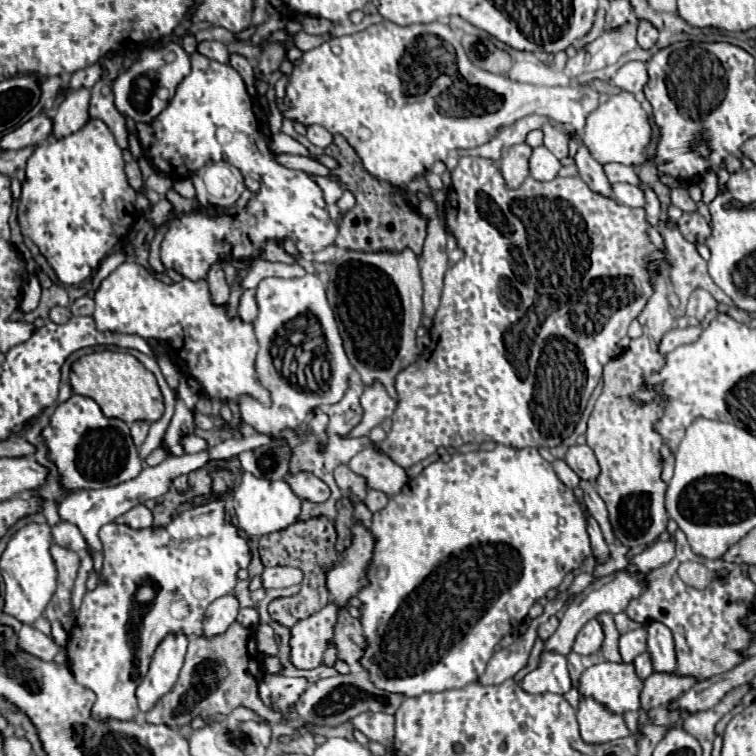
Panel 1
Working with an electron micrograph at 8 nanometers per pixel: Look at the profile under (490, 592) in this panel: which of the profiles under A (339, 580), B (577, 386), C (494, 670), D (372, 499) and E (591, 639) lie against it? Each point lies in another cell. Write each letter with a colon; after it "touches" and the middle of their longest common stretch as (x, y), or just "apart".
A: touches (370, 562)
B: touches (517, 447)
C: touches (488, 662)
D: touches (383, 507)
E: apart

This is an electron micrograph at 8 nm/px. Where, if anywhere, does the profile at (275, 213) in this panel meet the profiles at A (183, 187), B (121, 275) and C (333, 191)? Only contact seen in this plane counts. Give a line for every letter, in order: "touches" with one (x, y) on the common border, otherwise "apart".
A: touches (182, 178)
B: touches (194, 279)
C: touches (318, 187)

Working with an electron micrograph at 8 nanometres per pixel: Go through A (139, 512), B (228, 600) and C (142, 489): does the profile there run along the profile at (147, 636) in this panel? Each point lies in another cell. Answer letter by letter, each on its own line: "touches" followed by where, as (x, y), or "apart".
A: touches (133, 527)
B: touches (207, 607)
C: touches (101, 544)

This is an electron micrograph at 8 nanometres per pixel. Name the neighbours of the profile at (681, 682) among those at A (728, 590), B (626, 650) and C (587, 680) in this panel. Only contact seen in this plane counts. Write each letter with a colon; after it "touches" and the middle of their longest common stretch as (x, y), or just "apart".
A: touches (687, 674)
B: apart
C: touches (639, 696)

